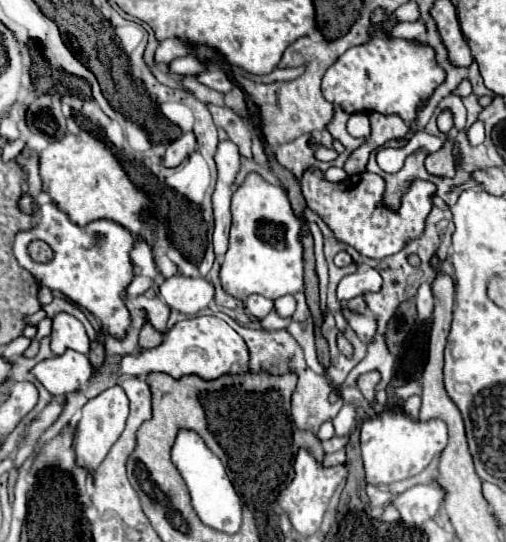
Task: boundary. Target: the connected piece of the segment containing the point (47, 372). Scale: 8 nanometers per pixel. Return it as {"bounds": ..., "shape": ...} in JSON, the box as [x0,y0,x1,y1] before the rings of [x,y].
{"bounds":[33,350,99,396],"shape":[[[67,350],[61,356],[53,356],[49,360],[39,362],[33,368],[33,376],[49,390],[53,396],[67,396],[79,386],[85,386],[99,374],[85,354],[75,350]]]}

